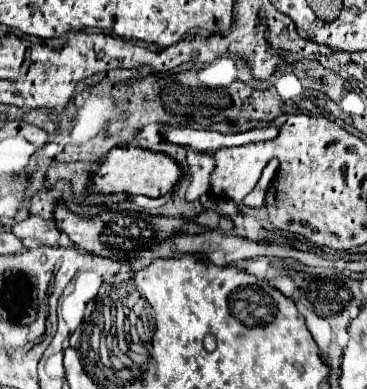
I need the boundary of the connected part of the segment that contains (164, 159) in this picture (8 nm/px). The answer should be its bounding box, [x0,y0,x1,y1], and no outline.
[93,146,185,198]

